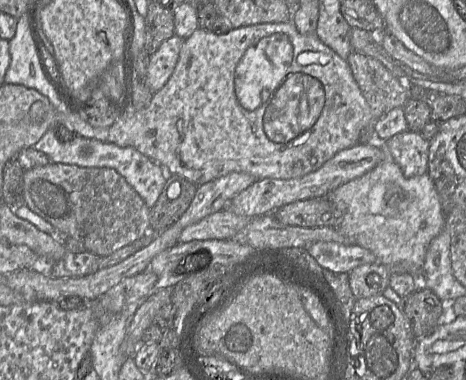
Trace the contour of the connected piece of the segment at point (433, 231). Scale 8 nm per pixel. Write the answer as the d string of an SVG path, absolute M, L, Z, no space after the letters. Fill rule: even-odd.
M384 151L383 159L371 171L339 186L326 197L342 214L336 228L354 244L370 250L386 266L422 268L430 242L446 228L438 190L429 173L405 177L389 151ZM376 184L385 185L379 213L373 213L369 203L369 193Z

